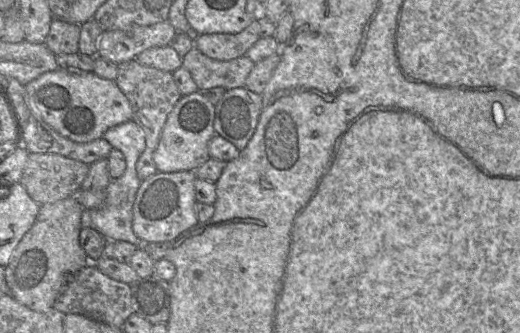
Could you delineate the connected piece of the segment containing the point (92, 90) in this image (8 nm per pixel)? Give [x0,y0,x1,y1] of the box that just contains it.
[25,69,132,142]

